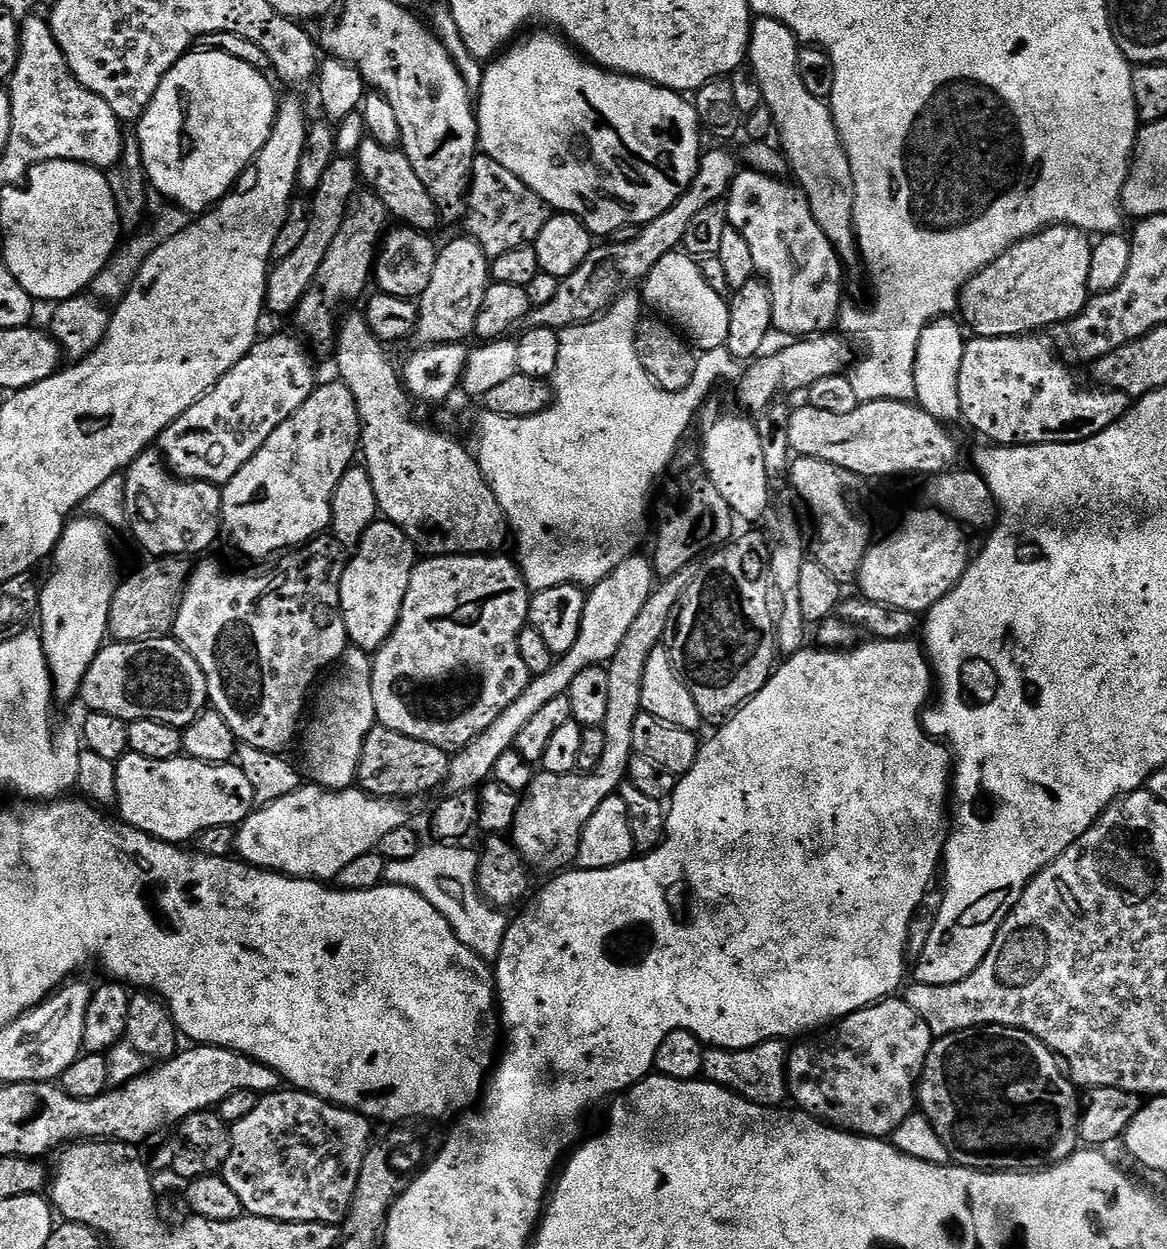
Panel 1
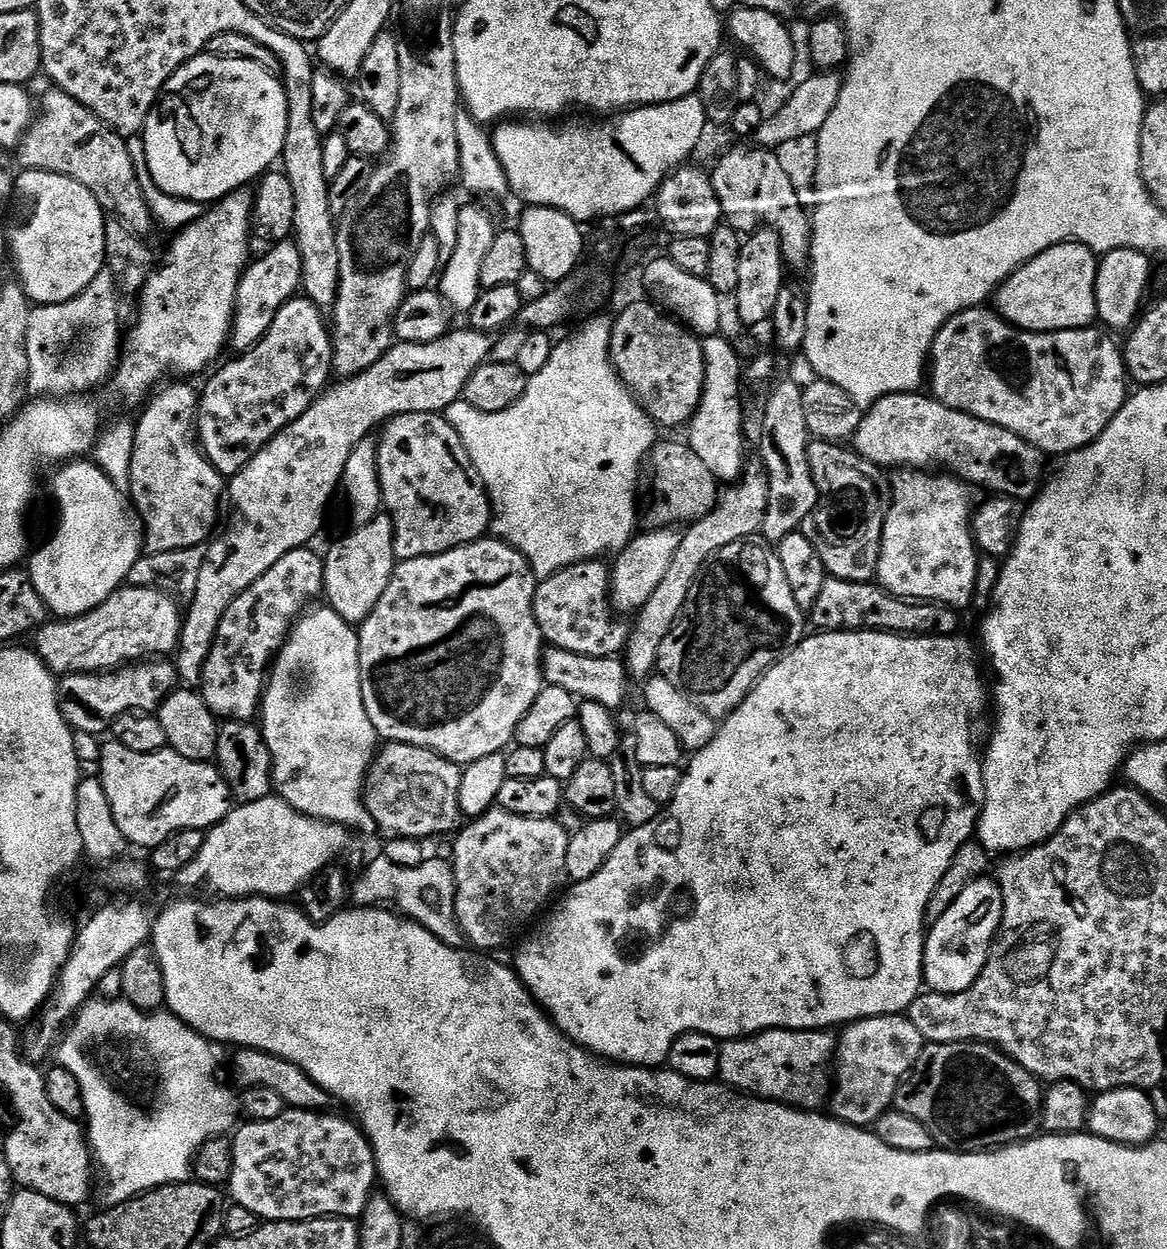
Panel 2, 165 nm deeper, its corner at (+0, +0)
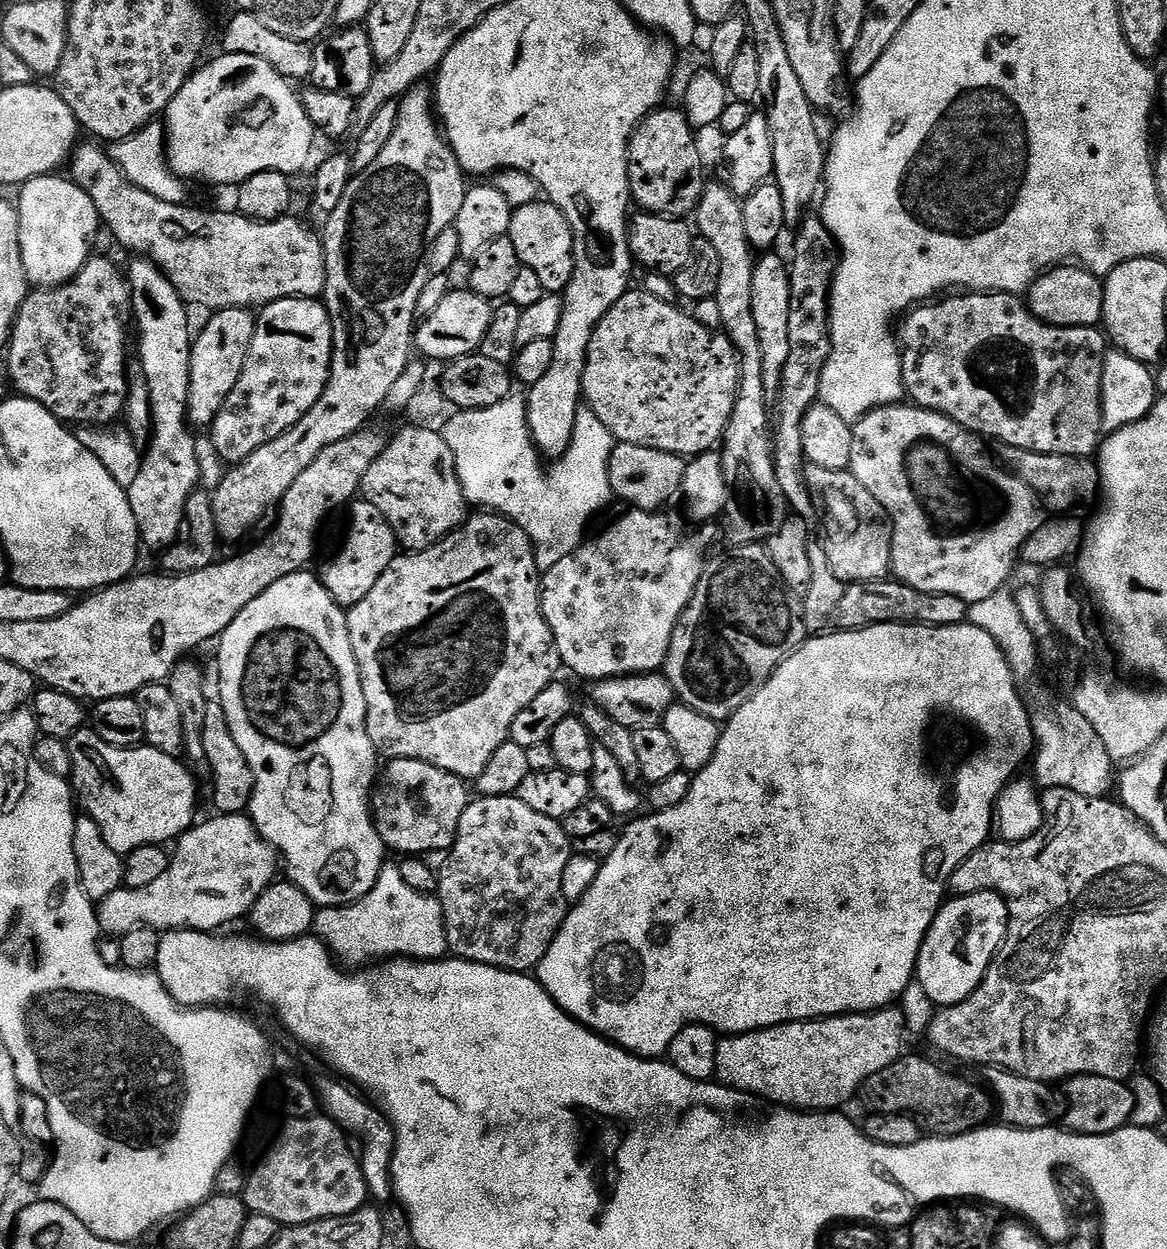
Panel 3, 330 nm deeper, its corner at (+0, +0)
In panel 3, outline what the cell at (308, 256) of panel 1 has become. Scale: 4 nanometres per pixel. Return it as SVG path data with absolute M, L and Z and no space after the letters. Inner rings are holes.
M222 308L211 313L208 325L195 333L190 362L188 418L197 429L207 429L216 420L226 398L234 390L254 338L256 316L242 308Z

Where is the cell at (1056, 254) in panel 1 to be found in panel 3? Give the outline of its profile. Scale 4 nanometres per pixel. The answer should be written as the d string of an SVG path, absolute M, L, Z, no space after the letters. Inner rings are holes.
M1053 266L1028 287L1026 303L1047 324L1059 328L1095 328L1104 318L1104 285L1101 277L1083 266Z

